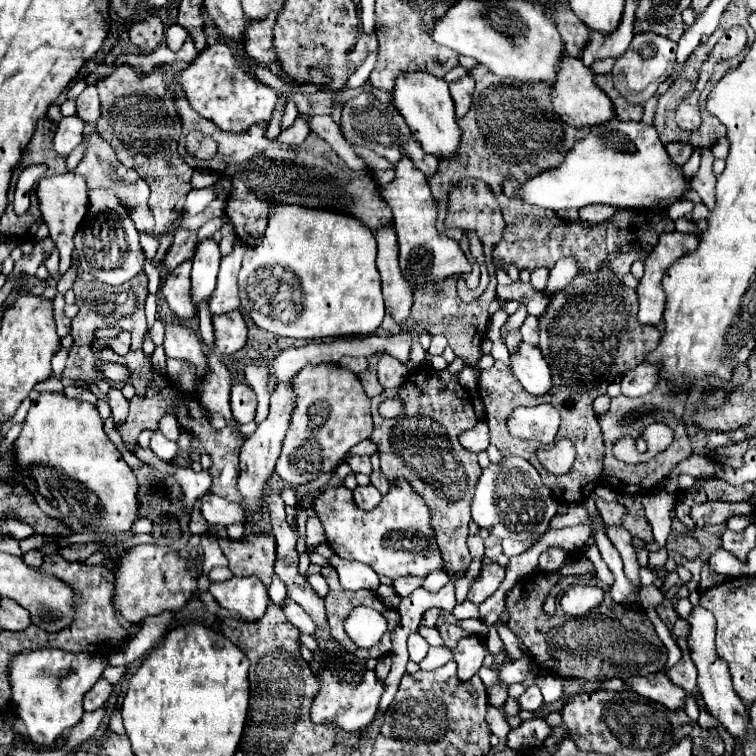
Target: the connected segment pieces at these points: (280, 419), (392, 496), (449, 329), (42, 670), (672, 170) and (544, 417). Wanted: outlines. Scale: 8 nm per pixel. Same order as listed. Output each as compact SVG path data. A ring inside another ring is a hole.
M276 384L272 396L270 396L270 410L268 416L262 424L258 424L256 432L252 436L248 436L240 448L240 478L238 478L238 486L240 492L244 496L244 504L250 512L260 510L258 506L262 506L262 490L268 484L270 476L274 474L274 464L280 456L280 448L282 448L282 440L286 436L286 430L290 426L290 416L296 408L296 394L294 388L290 388L290 384Z
M404 478L390 480L390 492L372 512L356 508L352 492L342 484L328 486L316 498L312 498L312 510L320 518L328 546L334 550L334 554L346 560L364 562L378 576L388 576L392 580L402 576L424 578L434 570L444 570L444 558L438 548L438 542L434 540L434 528L430 524L430 508L424 502L424 498L416 490L412 490L408 480ZM414 534L424 536L424 546L404 544L404 540ZM430 540L432 540L432 562L428 558Z
M450 278L446 282L436 284L436 288L414 288L414 304L412 304L412 318L430 334L442 334L448 338L448 346L454 350L456 356L464 358L468 366L476 366L480 354L480 342L486 336L488 324L488 304L496 298L496 284L488 284L486 292L470 304L456 302L456 280Z
M56 648L28 650L14 656L8 666L12 702L16 716L24 720L28 736L36 746L52 748L52 744L64 734L64 730L82 720L84 694L102 676L102 668L104 660L100 656L88 656L84 652L72 654Z
M610 120L592 126L590 132L564 154L560 166L542 170L526 182L506 174L502 190L508 198L518 198L526 204L558 212L568 208L578 210L588 204L648 208L654 202L666 202L670 206L680 200L690 186L682 176L682 168L670 162L654 126L646 126L644 122Z
M540 404L532 408L516 408L508 418L508 432L520 440L536 440L542 446L550 446L560 428L560 414L552 404Z

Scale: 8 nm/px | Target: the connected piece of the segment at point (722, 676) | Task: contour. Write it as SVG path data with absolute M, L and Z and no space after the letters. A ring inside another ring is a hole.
M694 606L692 614L688 618L692 632L688 638L688 648L690 648L690 656L698 668L698 690L706 702L706 710L710 716L714 716L728 732L734 740L742 740L746 738L748 730L748 714L746 714L746 706L742 704L742 700L736 696L734 688L732 688L732 680L728 676L728 666L724 664L724 660L720 660L716 656L716 648L714 648L714 632L716 632L716 620L712 616L712 612L708 612L702 606Z

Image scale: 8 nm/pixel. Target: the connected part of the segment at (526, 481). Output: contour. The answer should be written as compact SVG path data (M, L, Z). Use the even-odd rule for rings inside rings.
M504 456L500 462L490 462L482 468L470 508L476 526L488 528L488 532L498 538L522 540L526 536L542 536L548 530L552 516L556 516L558 502L528 460L520 456Z

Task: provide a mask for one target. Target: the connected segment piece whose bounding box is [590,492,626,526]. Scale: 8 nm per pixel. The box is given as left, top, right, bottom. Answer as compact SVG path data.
M592 492L590 494L592 498L594 498L594 504L596 504L596 508L598 508L598 512L602 514L602 518L604 518L604 522L606 522L606 526L610 526L610 524L616 524L616 526L620 526L622 524L622 516L624 516L624 506L620 504L620 502L606 502L606 500L598 500L598 496Z

